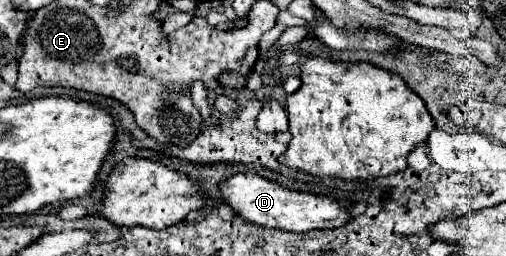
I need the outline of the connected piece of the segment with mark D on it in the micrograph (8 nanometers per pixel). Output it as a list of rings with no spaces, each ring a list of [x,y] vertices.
[[[254,172],[234,174],[220,182],[220,194],[226,206],[242,218],[244,222],[264,226],[264,228],[280,228],[286,232],[308,232],[316,228],[338,228],[350,220],[342,202],[330,200],[326,196],[314,196],[306,192],[292,192],[276,182],[260,178]]]

